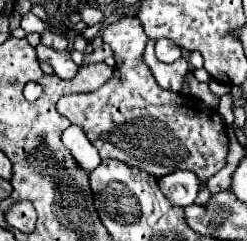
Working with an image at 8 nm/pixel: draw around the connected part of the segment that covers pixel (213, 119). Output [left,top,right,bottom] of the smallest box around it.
[57,17,229,205]

